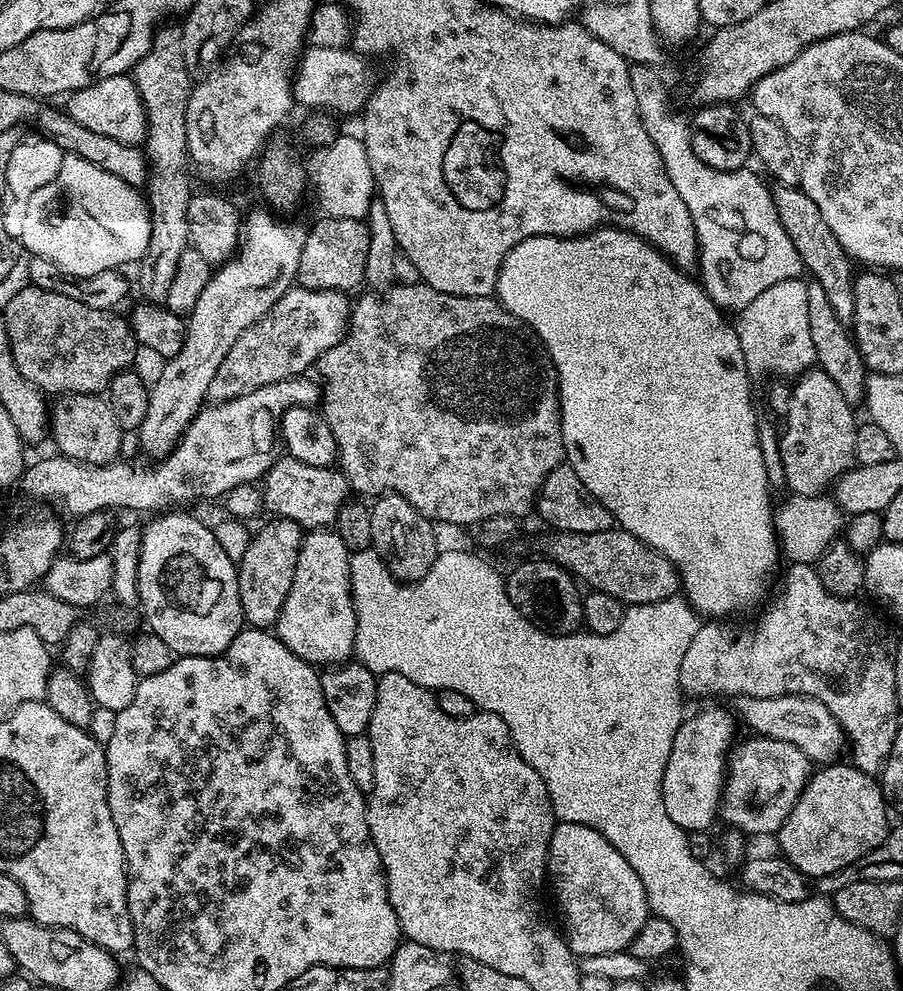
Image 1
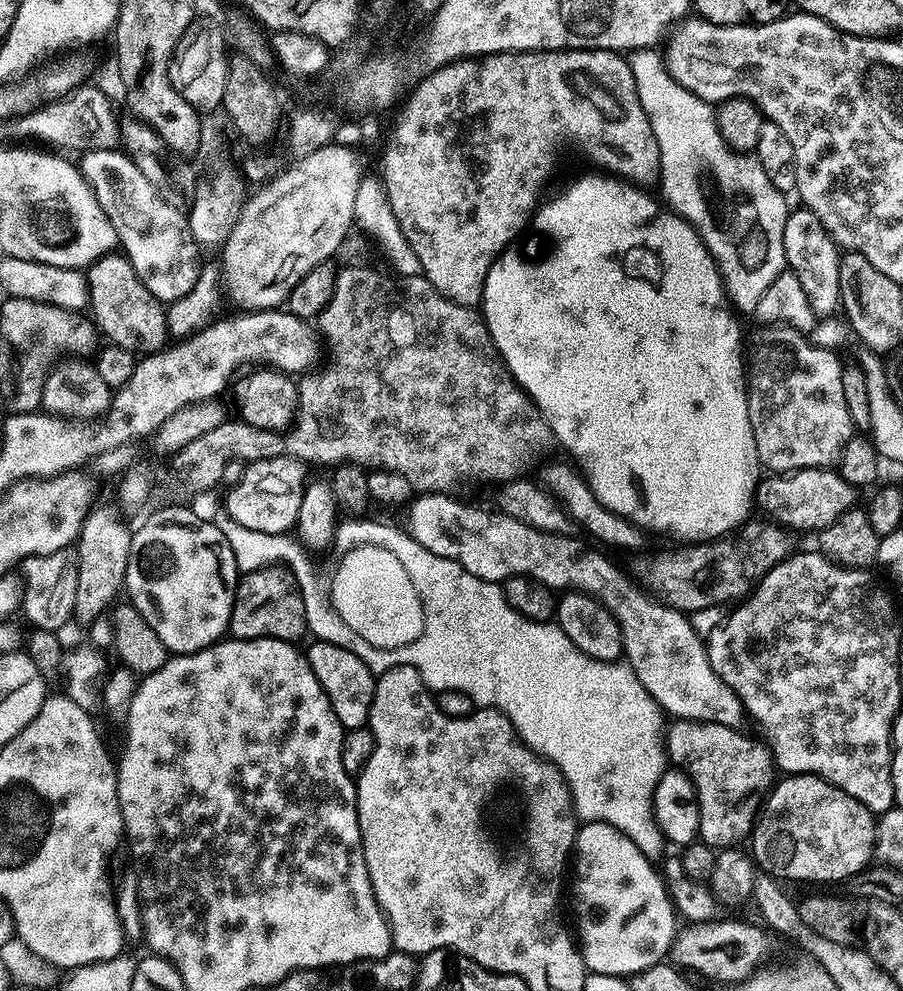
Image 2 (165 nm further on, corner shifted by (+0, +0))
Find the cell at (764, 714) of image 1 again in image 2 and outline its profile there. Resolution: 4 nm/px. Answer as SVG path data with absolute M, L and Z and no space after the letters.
M429 492L417 495L407 505L406 531L422 548L430 550L430 554L438 554L438 558L450 558L458 562L467 572L483 580L503 582L511 576L529 576L561 593L584 592L587 596L593 596L620 624L624 643L623 659L669 717L676 720L697 720L701 726L717 724L737 730L745 727L744 704L738 698L738 694L734 694L734 690L730 690L730 686L726 686L726 682L722 682L722 678L714 674L714 670L708 664L705 641L701 633L694 630L691 619L685 613L646 594L645 589L625 569L624 573L614 561L607 560L600 552L588 552L582 541L575 540L575 535L540 532L531 528L529 524L510 518L505 512L487 512L484 508L463 504L454 497L452 494Z

